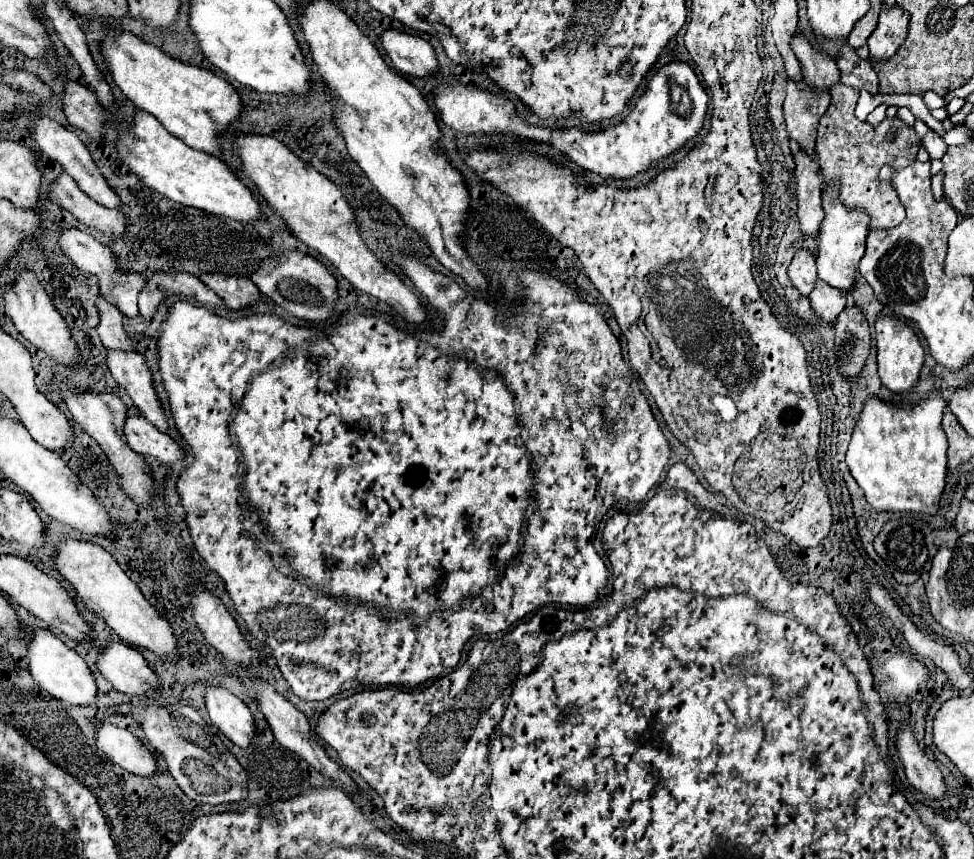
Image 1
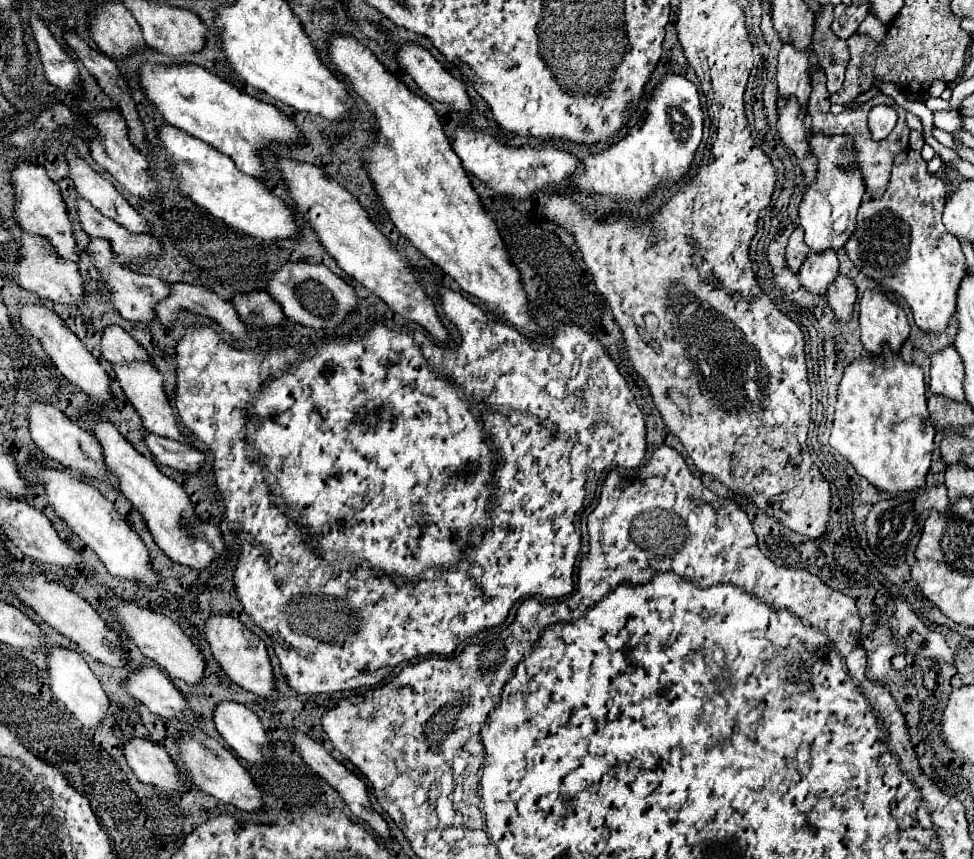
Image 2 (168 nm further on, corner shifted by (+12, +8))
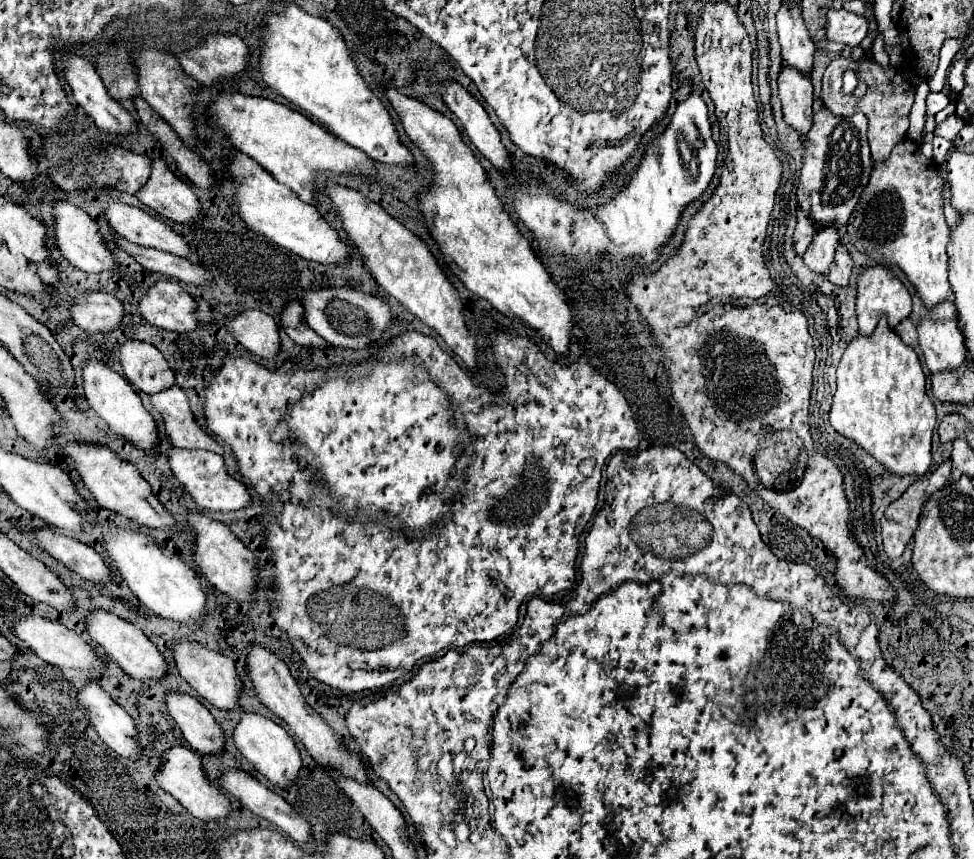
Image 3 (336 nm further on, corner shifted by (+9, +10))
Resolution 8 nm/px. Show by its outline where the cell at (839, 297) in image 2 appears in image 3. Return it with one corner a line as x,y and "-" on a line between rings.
840,244
836,248
836,258
834,258
834,264
830,266
830,272
828,272
828,280
840,288
846,288
848,286
848,280
850,280
850,274
852,274
852,258
848,256
846,248

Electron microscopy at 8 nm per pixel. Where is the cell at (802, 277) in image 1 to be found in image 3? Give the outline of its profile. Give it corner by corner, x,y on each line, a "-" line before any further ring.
798,210
798,224
796,224
796,230
794,230
794,248
800,256
810,246
810,242
814,238
814,232
816,232
816,226
812,222
808,222
808,218
804,216
802,210

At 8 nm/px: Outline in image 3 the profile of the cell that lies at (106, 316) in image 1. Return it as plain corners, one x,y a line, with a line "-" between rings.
126,340
118,348
124,376
136,390
156,394
174,384
174,372
168,368
164,356
148,342

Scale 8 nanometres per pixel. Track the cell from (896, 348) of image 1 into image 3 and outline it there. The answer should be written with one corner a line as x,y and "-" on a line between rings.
872,266
866,268
860,276
858,276
858,300
856,300
856,312
858,312
858,324
860,324
860,334
862,336
870,336
876,326
878,320
882,316
888,318
890,328
896,328
904,318
910,316
912,312
912,300
908,290
902,286
900,280
896,280
892,276
890,270
886,270
884,266

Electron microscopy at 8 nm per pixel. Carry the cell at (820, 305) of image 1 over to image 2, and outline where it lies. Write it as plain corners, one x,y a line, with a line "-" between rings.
835,250
811,252
799,268
801,284
813,294
825,294
827,286
839,274
839,260

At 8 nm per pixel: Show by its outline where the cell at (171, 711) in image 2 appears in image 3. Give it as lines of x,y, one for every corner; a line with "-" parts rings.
170,690
164,696
164,704
170,718
182,730
192,750
198,750
202,754
210,754
210,752
216,754
224,748
220,726
214,722
208,708
202,706
194,696
178,694

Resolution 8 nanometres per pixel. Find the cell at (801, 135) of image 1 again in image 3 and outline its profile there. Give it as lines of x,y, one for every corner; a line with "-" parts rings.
782,4
780,12
776,14
776,20
784,66
794,68
800,74
810,74
816,46
806,30
802,10
790,4

